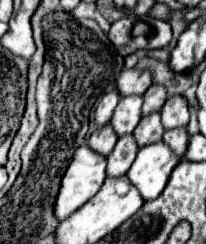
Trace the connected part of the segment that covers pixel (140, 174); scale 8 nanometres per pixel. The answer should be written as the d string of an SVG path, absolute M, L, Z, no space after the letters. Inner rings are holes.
M158 141L158 143L146 145L138 151L136 161L128 171L128 179L140 191L144 201L152 201L164 191L176 163L178 163L178 157L172 155L166 143Z

